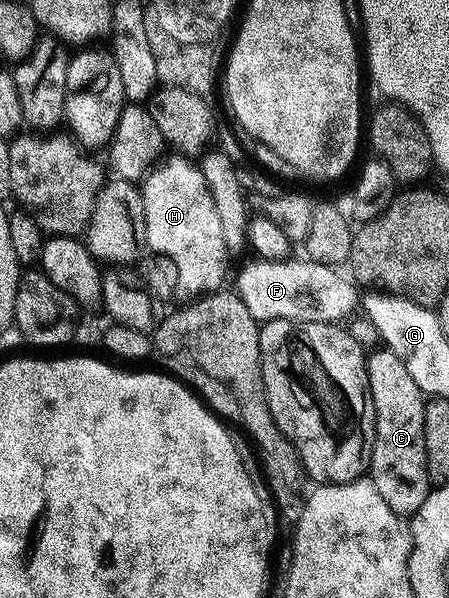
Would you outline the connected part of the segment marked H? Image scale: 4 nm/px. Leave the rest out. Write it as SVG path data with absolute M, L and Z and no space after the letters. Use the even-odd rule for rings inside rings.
M174 157L178 159L163 158L153 169L146 172L144 178L140 183L140 190L142 193L142 200L144 201L144 221L146 222L146 242L145 246L149 248L155 255L167 255L171 261L176 265L176 277L178 278L178 290L186 297L201 297L209 295L221 288L222 283L226 279L226 258L228 252L226 249L226 242L224 241L224 233L220 226L220 217L216 213L216 204L212 202L212 193L208 193L208 185L204 181L204 173L200 173L197 162L191 161L186 157Z

